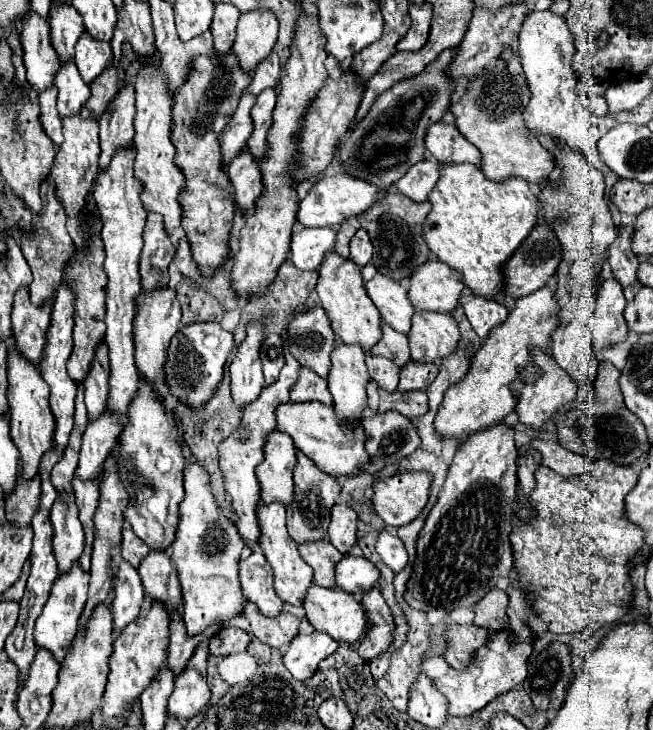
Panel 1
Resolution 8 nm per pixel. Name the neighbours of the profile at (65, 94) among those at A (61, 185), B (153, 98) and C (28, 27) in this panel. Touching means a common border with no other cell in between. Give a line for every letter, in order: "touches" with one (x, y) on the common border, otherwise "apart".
A: touches (70, 116)
B: apart
C: touches (56, 74)

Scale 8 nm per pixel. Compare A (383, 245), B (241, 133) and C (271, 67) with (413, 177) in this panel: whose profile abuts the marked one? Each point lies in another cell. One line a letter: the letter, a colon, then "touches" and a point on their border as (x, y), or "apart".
A: touches (411, 198)
B: apart
C: apart

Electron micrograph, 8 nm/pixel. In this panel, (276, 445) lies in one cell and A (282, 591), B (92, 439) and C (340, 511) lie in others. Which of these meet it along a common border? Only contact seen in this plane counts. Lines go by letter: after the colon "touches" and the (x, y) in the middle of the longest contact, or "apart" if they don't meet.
A: touches (273, 502)
B: apart
C: apart

